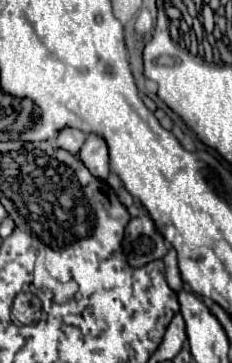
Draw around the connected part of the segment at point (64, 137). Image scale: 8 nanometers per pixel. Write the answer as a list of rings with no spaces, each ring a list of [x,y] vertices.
[[[65,127],[59,131],[59,137],[55,139],[55,147],[61,147],[61,149],[67,149],[71,151],[73,155],[79,153],[81,145],[85,143],[85,133],[79,131],[79,129],[71,129],[71,127]]]

